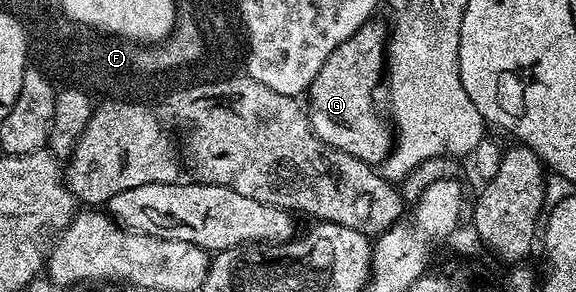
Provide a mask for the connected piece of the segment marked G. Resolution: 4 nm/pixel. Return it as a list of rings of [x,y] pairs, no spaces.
[[[368,21],[365,25],[361,25],[361,29],[357,29],[357,33],[353,33],[353,37],[349,37],[349,41],[337,45],[337,49],[333,49],[333,53],[329,53],[329,61],[325,61],[325,65],[321,65],[321,73],[317,73],[317,77],[309,88],[309,96],[311,95],[309,118],[311,128],[315,130],[316,137],[322,143],[326,143],[327,146],[338,151],[349,153],[360,159],[362,163],[379,165],[387,158],[393,146],[393,131],[385,119],[385,124],[383,124],[383,119],[379,116],[378,109],[375,108],[375,86],[378,83],[380,86],[381,76],[385,71],[385,52],[389,38],[388,28],[384,24],[382,27],[381,24],[375,22]]]

